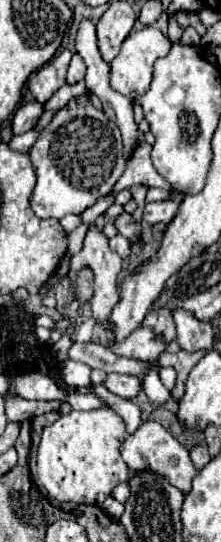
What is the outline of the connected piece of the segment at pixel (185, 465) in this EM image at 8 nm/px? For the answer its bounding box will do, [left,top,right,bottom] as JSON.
[120,421,196,495]

